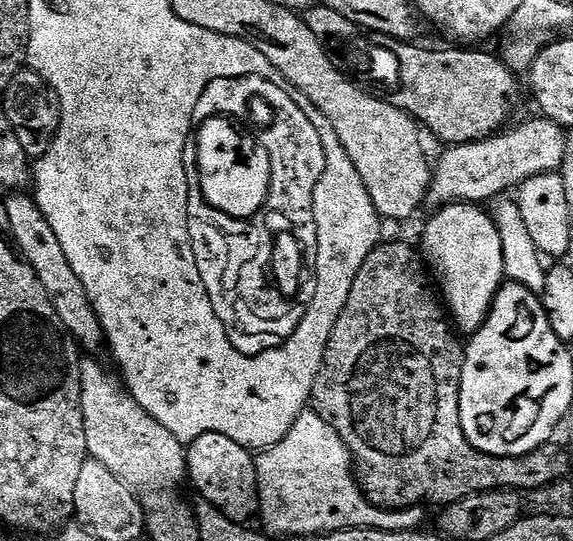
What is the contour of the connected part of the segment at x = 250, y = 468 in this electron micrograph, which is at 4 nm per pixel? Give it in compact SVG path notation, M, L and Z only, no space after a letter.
M200 435L200 439L189 442L186 451L186 471L189 484L194 484L197 496L212 503L229 521L237 525L246 525L259 516L258 476L256 475L256 457L253 452L240 443L232 443L228 435Z

